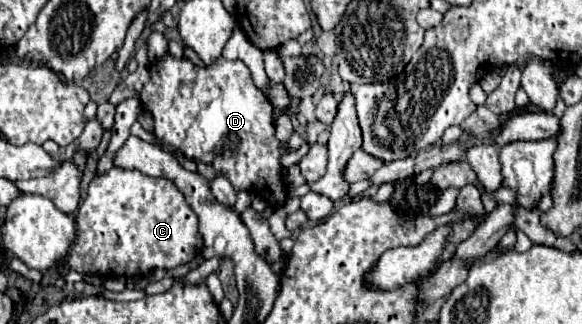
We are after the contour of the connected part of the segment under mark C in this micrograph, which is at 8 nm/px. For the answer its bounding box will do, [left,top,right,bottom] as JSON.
[65,166,203,278]

